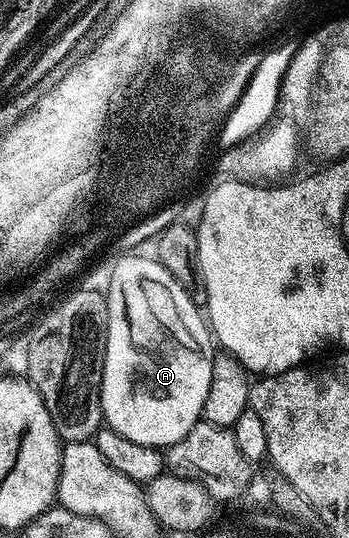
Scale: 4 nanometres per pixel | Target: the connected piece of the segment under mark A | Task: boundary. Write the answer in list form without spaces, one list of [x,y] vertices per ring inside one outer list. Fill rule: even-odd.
[[[126,253],[121,256],[122,260],[114,267],[114,272],[110,275],[110,288],[105,288],[104,294],[108,305],[108,341],[106,342],[106,356],[104,357],[104,377],[102,378],[102,418],[105,426],[111,427],[116,433],[128,437],[128,441],[136,441],[136,445],[148,445],[165,449],[180,441],[202,419],[204,409],[204,397],[208,397],[208,385],[212,385],[212,361],[216,354],[216,340],[210,330],[210,324],[204,318],[199,304],[190,299],[189,293],[183,289],[164,269],[164,265],[159,263],[157,258],[142,253]]]

